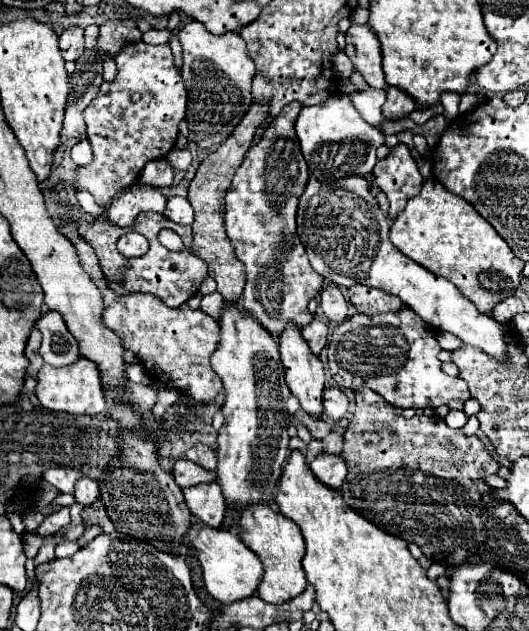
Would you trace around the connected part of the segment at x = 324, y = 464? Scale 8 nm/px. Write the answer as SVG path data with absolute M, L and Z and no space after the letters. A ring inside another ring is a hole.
M319 453L309 465L311 465L311 471L315 473L315 477L319 477L319 481L323 481L325 485L331 485L331 487L341 487L341 483L347 477L347 463L341 455Z

